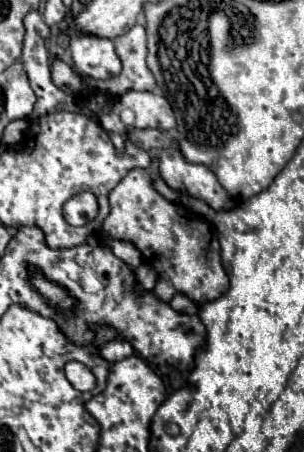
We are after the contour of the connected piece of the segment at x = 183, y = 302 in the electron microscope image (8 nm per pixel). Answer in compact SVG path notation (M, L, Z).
M178 293L170 302L171 307L176 311L188 315L197 314L199 309L186 295Z

